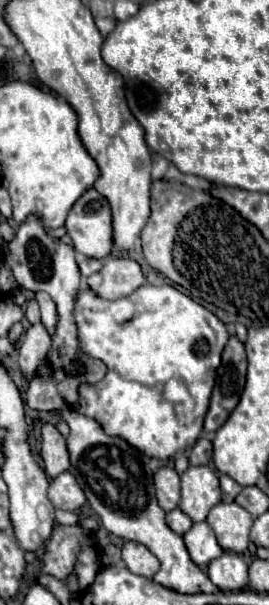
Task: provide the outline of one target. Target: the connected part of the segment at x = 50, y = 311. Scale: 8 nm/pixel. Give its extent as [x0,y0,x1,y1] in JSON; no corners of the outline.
[35,291,57,333]

